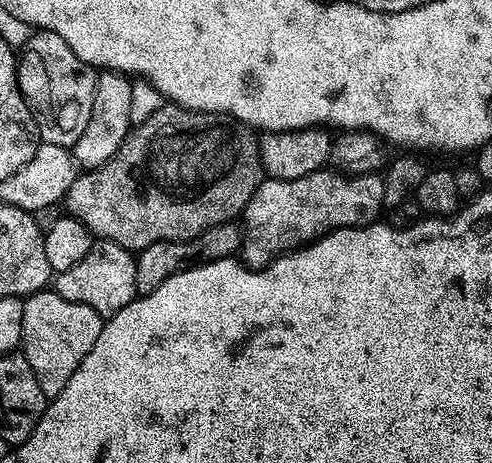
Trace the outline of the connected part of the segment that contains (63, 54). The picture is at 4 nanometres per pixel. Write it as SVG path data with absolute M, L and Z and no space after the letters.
M36 30L21 49L17 70L21 93L39 124L40 140L49 145L74 148L77 137L81 137L93 113L96 68L81 61L81 57L77 57L55 31Z

